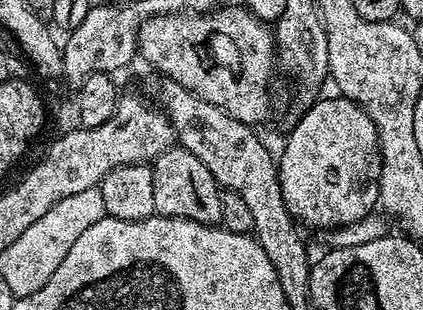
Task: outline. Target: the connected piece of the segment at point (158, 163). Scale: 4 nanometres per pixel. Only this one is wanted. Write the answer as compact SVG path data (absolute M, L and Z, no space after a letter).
M180 146L168 148L151 165L155 178L155 213L159 216L178 216L200 224L220 225L222 189L215 182L211 170Z

